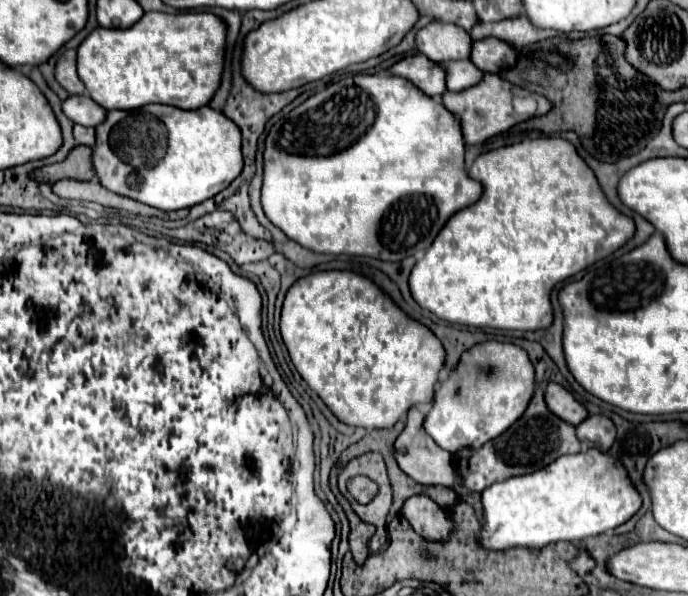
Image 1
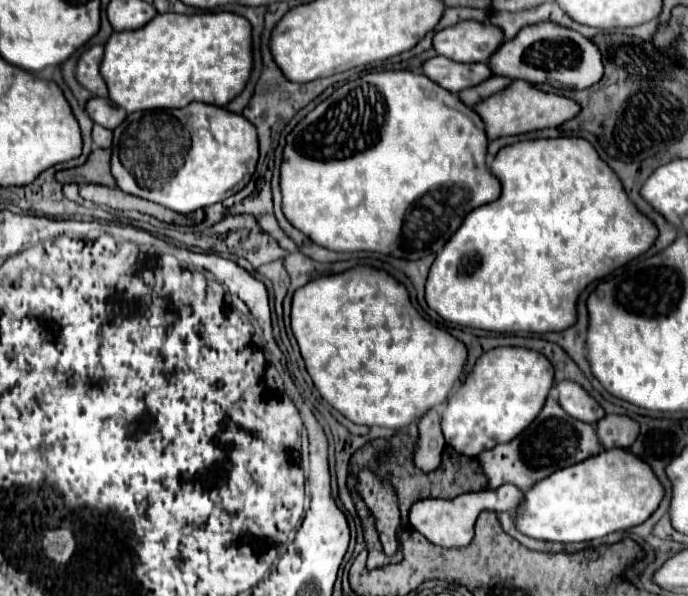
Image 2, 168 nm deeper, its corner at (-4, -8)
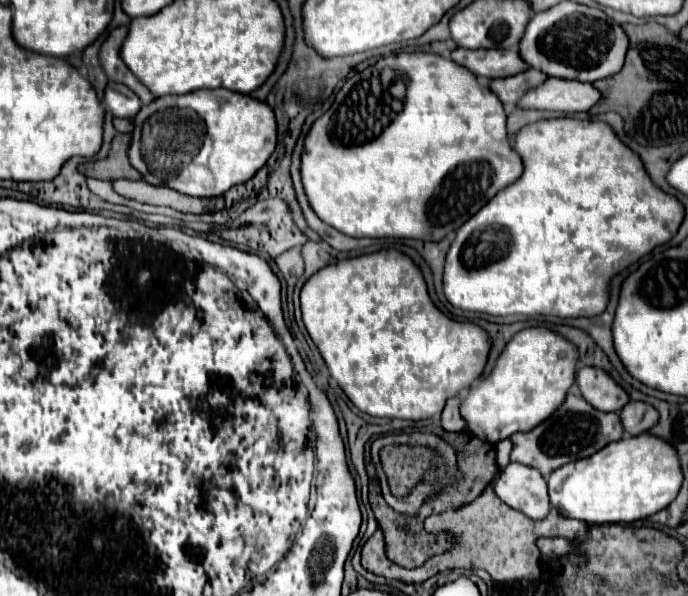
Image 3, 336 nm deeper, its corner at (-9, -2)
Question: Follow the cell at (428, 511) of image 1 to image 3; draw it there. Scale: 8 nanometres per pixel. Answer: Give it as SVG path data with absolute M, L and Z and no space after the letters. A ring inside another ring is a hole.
M510 463L494 481L496 495L530 519L544 519L550 513L548 485L542 473L522 463Z

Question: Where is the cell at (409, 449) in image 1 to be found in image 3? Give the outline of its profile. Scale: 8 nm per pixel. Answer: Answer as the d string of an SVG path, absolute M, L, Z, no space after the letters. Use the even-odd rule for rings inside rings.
M460 397L448 399L448 403L442 411L442 419L440 419L440 423L446 431L464 431L464 429L468 429L464 417L460 415L460 403L462 403Z

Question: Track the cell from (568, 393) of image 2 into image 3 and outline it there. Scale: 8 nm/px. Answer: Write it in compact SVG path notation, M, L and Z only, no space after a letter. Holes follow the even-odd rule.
M598 367L578 369L576 385L584 399L600 411L620 411L630 401L630 395L604 369Z

